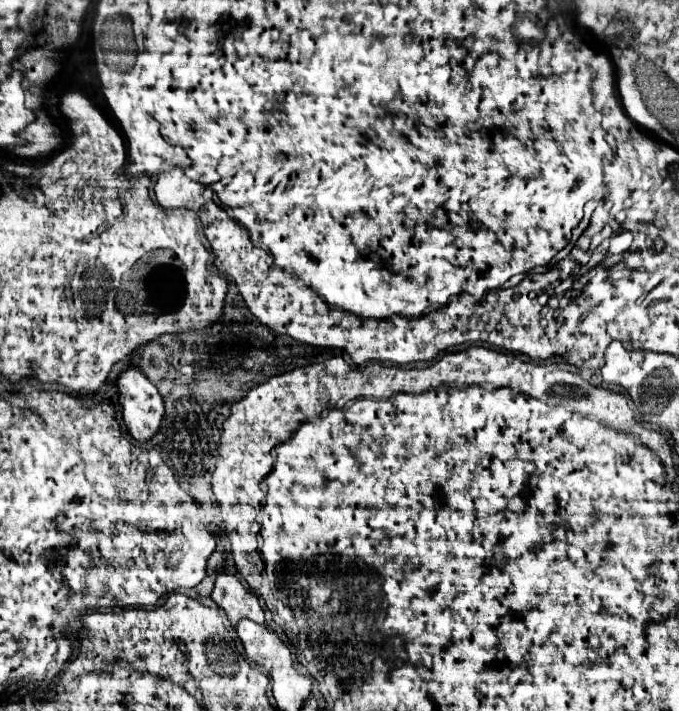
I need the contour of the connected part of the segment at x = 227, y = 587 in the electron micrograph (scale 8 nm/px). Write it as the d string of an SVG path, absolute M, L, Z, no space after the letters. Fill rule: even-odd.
M230 573L218 575L218 579L214 583L214 591L212 591L212 601L220 609L224 609L224 613L228 615L232 625L236 625L240 619L250 619L250 621L262 623L262 625L266 623L258 597L254 593L250 593L236 579L236 575L230 575Z

